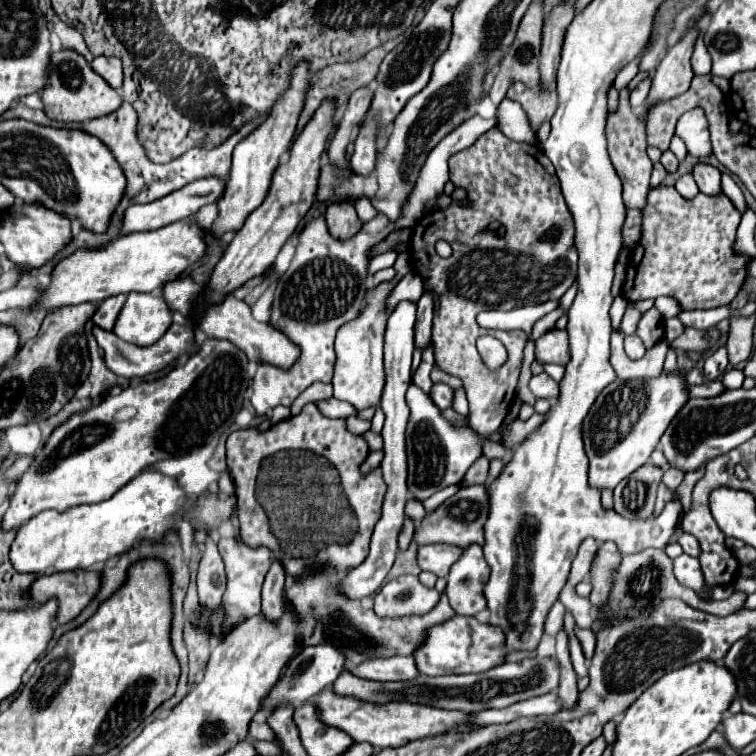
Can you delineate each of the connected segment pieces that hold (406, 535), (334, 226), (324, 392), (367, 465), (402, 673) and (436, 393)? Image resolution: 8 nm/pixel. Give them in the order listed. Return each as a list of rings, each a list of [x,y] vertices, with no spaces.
[[[406,517],[404,525],[402,525],[402,529],[400,529],[400,537],[398,537],[398,545],[400,545],[400,549],[406,549],[406,547],[410,545],[410,541],[412,541],[412,533],[414,533],[414,521],[412,521],[410,517]]]
[[[340,199],[340,201],[330,203],[324,217],[326,217],[330,233],[336,239],[348,239],[362,227],[350,199]]]
[[[312,383],[300,397],[298,401],[304,403],[310,403],[310,401],[320,401],[320,399],[328,399],[332,397],[332,385],[326,385],[326,383]]]
[[[370,451],[368,457],[366,457],[366,461],[360,465],[360,473],[362,475],[372,473],[374,469],[378,469],[382,465],[382,459],[384,459],[383,451]]]
[[[388,657],[388,659],[368,659],[362,665],[350,669],[358,677],[374,681],[412,681],[420,675],[414,657]]]
[[[436,383],[432,387],[430,397],[432,397],[432,401],[434,401],[434,405],[438,409],[448,409],[452,405],[452,389],[448,385],[444,385],[444,383]]]

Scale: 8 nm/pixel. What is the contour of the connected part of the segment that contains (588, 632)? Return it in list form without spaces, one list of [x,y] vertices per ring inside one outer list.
[[[576,629],[576,635],[578,635],[580,643],[582,643],[586,659],[590,659],[592,653],[594,653],[594,647],[596,647],[596,635],[592,633],[592,629]]]

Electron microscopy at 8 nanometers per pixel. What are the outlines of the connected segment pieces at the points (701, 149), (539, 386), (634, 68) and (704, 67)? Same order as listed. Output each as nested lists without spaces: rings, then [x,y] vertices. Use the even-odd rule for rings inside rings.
[[[696,107],[680,117],[680,121],[676,125],[676,135],[680,135],[684,139],[688,151],[696,157],[704,157],[704,155],[712,153],[706,113],[700,107]]]
[[[546,373],[534,375],[530,379],[530,391],[534,393],[534,397],[544,397],[548,401],[554,401],[558,397],[558,383],[552,381]]]
[[[640,55],[636,57],[636,59],[632,59],[618,75],[616,75],[616,81],[614,81],[614,85],[616,85],[616,89],[622,89],[624,85],[628,85],[634,77],[636,77],[636,73],[638,73],[638,65],[640,65]]]
[[[700,35],[696,41],[696,47],[694,47],[694,55],[692,55],[692,69],[696,75],[708,75],[710,67],[712,67],[712,57],[708,55],[706,45],[702,41],[702,35]]]

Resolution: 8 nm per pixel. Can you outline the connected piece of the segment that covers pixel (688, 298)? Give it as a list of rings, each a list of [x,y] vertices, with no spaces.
[[[674,187],[650,189],[646,207],[642,209],[642,239],[630,253],[626,269],[628,273],[622,285],[622,297],[626,301],[640,301],[668,295],[680,303],[682,311],[714,309],[728,305],[742,289],[746,281],[746,267],[752,261],[752,257],[734,251],[738,225],[740,211],[724,193],[720,193],[720,197],[708,197],[706,193],[698,193],[698,197],[694,199],[684,199]]]

